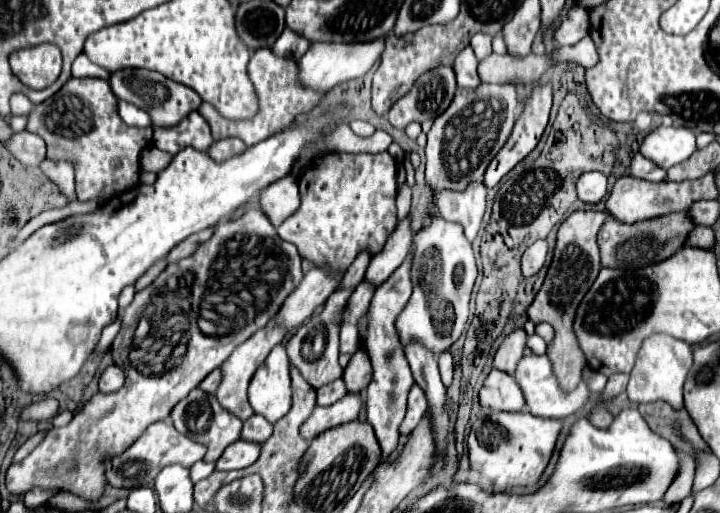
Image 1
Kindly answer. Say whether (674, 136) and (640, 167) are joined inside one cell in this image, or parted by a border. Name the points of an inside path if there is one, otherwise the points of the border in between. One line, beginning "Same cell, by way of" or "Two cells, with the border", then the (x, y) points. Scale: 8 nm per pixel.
Two cells, with the border (638, 152), (641, 155), (643, 155), (643, 157), (650, 159), (653, 163), (655, 163), (656, 166), (661, 167), (661, 169), (667, 170)

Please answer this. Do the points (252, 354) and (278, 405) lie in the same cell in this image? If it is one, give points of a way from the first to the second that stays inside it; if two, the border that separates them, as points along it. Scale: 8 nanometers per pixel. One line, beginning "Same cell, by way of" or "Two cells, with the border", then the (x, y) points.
Two cells, with the border (254, 414), (248, 400), (249, 383), (255, 371), (269, 356), (271, 349), (279, 343), (285, 343)

